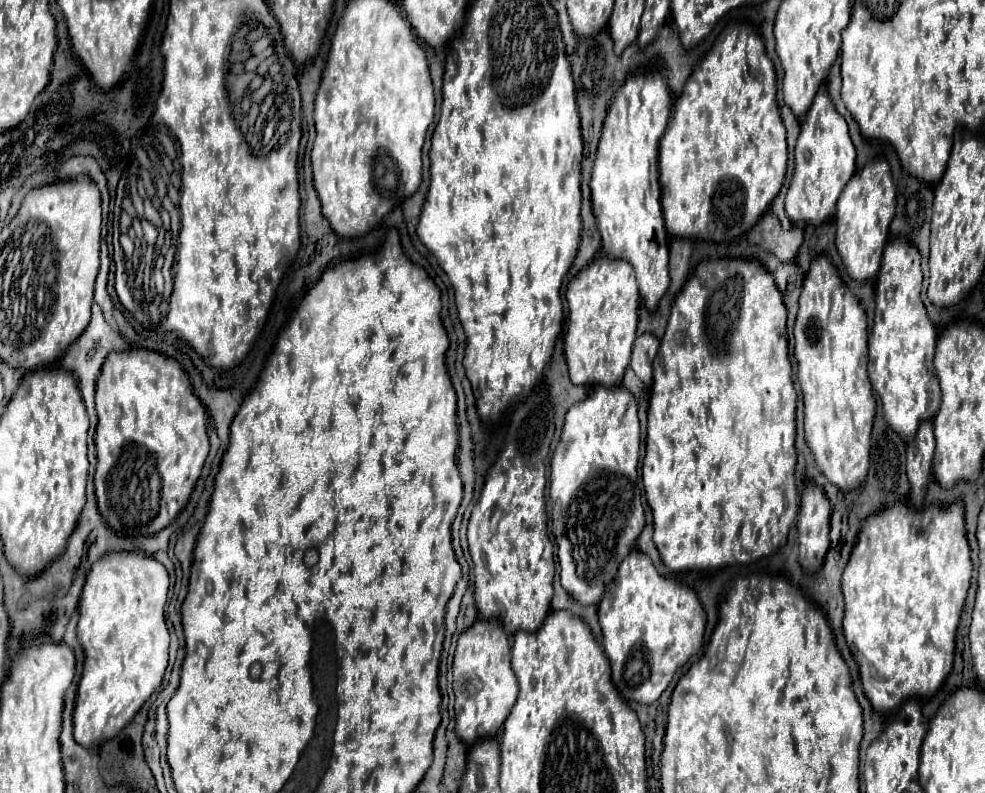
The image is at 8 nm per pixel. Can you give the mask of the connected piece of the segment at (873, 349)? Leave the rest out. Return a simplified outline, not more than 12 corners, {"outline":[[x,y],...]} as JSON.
{"outline":[[893,237],[875,279],[869,379],[905,439],[933,419],[937,331],[921,253]]}

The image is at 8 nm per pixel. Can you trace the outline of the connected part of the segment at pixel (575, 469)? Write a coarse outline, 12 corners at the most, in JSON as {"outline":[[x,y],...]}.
{"outline":[[595,387],[551,459],[561,585],[597,605],[645,525],[637,401]]}

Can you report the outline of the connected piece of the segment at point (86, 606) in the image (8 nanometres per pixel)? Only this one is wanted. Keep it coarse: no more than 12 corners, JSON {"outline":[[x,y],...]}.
{"outline":[[167,569],[87,573],[75,741],[119,733],[161,685]]}

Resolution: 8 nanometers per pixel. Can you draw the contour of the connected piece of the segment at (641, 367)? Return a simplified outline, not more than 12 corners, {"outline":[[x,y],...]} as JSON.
{"outline":[[651,333],[635,339],[631,369],[651,385],[651,363],[659,349],[659,339]]}

